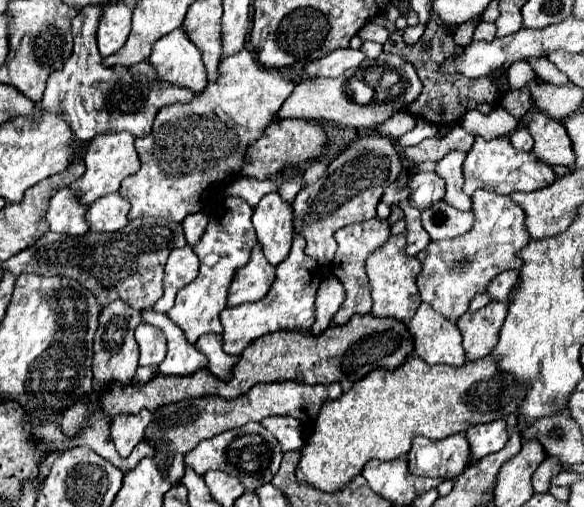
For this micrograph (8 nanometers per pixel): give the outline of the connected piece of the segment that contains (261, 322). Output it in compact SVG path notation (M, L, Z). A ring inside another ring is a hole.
M294 239L292 251L286 261L276 267L276 279L268 295L254 303L244 303L238 307L228 307L220 313L224 325L224 353L242 355L242 351L262 335L274 331L308 331L314 323L314 297L320 285L318 263L304 253L304 239Z

